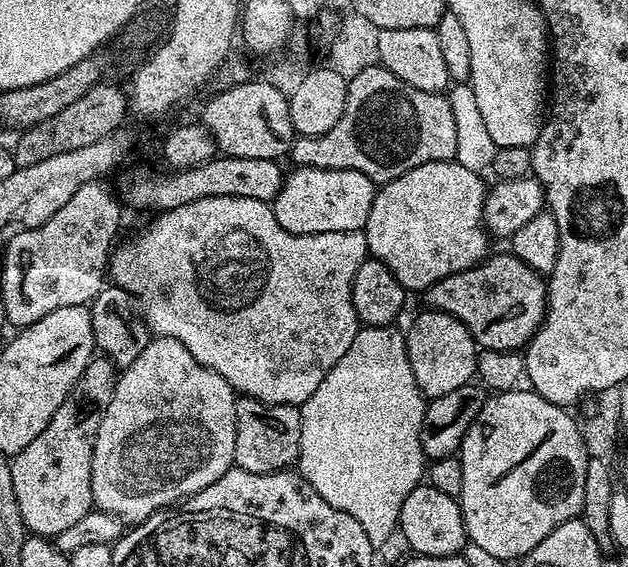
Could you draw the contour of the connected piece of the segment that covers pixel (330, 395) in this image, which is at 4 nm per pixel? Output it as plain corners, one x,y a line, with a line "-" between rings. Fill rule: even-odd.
395,325
364,326
360,329
354,336
354,344
350,344
350,348
346,348
346,356
342,356
342,360
338,360
338,364
334,364
334,368
330,368
330,372
326,372
326,376
322,380
322,384
318,384
314,396
310,396
310,400
306,400
300,407
300,419
302,420
302,444
298,459
300,473
318,492
318,496
322,496
322,500
326,500
326,504
354,516
354,520
358,520
358,524
362,524
366,536
370,536
370,544
373,548
386,545
391,540
392,533
394,535
397,533
402,512
402,500
406,500
406,496
410,496
410,492
415,486
421,485
426,474
426,455
420,439
424,427
426,399
424,393
418,388
418,380
414,380
414,368
410,368
405,331
396,329

